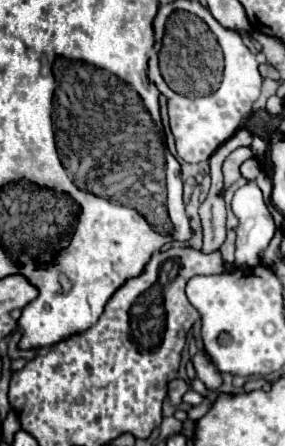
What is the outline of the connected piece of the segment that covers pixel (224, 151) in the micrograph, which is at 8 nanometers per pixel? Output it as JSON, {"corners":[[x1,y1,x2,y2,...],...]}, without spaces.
{"corners":[[244,127,236,135,232,135,216,153,210,157,210,177,212,185,208,191,206,201,200,205,200,221,202,221,202,235,204,245,202,253,214,253,220,251,224,239,226,239,226,205,224,205,224,179,222,179,222,163,224,159,242,145,252,143,252,133]]}

